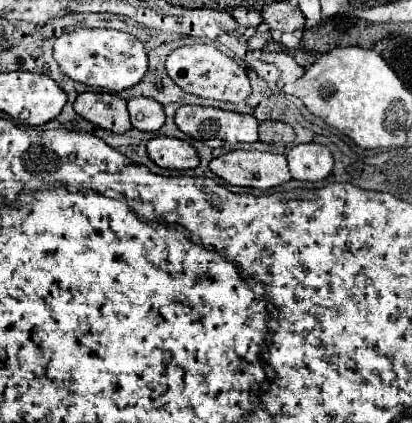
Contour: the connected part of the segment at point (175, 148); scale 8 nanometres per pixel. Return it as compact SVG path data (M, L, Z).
M156 136L148 142L150 160L166 170L190 170L198 166L198 154L186 140Z

